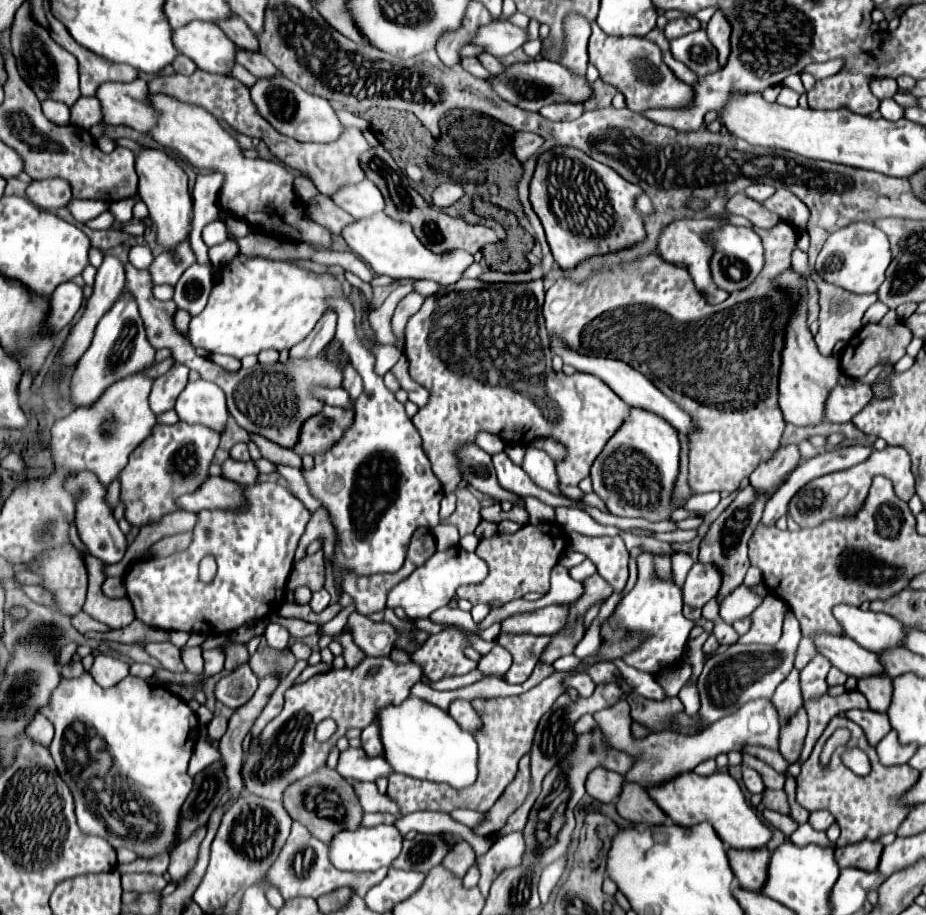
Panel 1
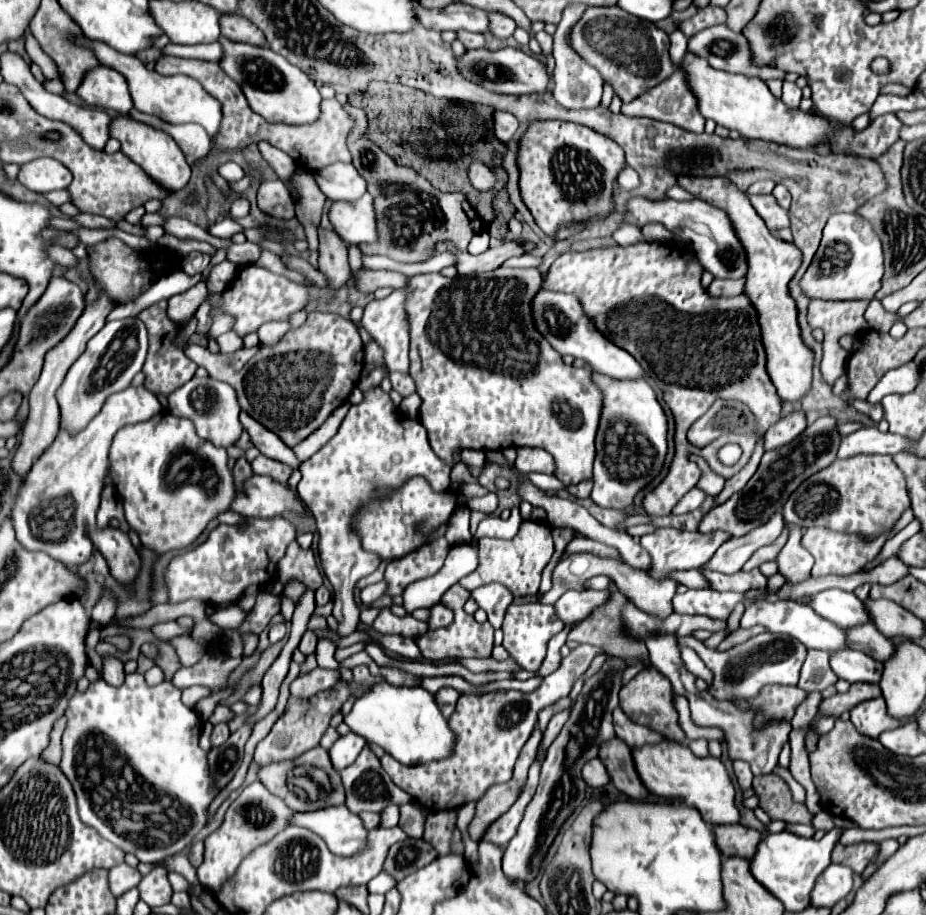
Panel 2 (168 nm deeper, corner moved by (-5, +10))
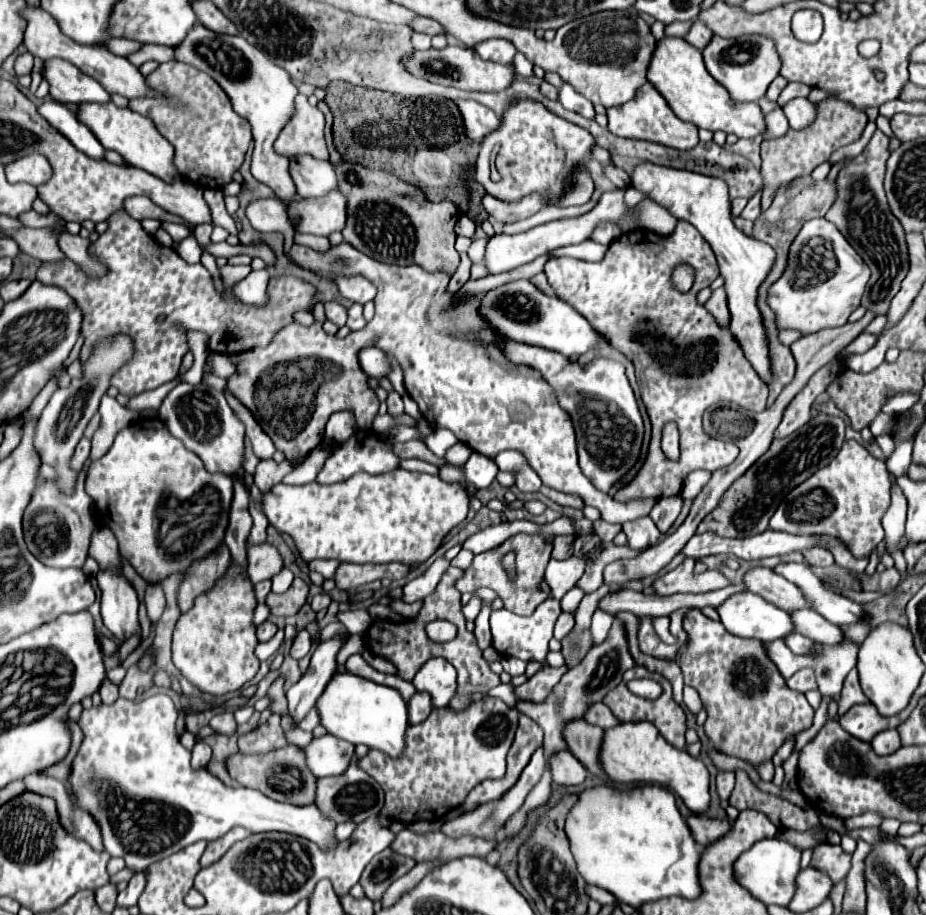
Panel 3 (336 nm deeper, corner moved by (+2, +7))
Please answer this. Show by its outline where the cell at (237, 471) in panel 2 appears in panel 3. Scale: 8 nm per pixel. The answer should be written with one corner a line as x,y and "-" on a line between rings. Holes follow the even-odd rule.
234,482
234,500
230,508
230,524
226,530
226,546
232,556
232,566
226,570
216,584
204,594
196,596
194,606
184,612
174,628
172,638
172,662
180,674
194,684
202,694
224,696
238,692
246,682
250,682
260,660
254,654
258,644
256,626
252,622
256,608
254,584
246,572
246,538
252,528
252,516
248,512
248,492
240,482

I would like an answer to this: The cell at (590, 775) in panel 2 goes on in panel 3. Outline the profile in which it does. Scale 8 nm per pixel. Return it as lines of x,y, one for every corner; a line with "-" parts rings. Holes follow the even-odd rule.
558,750
558,754
550,758
550,774
556,784
576,786
584,782
586,768
568,750

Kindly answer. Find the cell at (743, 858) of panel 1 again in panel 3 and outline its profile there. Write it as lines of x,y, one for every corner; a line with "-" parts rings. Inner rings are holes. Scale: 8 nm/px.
690,814
686,818
686,824
690,826
690,832
694,834
694,840
702,848
712,844
714,840
718,840
720,836
724,836
730,830
728,820
714,820
714,818
708,818
708,816
698,816
698,814

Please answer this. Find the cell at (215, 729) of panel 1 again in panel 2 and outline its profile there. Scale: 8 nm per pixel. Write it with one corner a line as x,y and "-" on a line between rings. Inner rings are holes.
219,723
219,725
215,725
213,735
211,735
211,743
213,743
213,747
219,747
221,743
225,743
225,741
229,739
229,735
231,735
231,731
229,731
229,725
227,725
227,723

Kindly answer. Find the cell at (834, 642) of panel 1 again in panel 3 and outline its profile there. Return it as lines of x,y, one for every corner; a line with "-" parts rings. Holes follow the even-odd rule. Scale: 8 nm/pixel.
750,592
732,594
728,600
724,600
716,608
716,612
718,612
720,622
724,624
724,628
730,634
740,636
740,638
756,638
756,640
762,640
762,642
772,642
776,638
784,638
784,636
794,632
792,620
784,610
780,610
778,606
774,606
774,604
766,602
764,598
760,598
756,594
750,594

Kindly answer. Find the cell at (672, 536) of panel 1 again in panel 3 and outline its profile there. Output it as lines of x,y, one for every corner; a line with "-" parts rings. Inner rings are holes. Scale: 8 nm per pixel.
596,520
594,522
594,528
598,528
598,530
594,530
594,534
606,544
606,542
612,542
612,538
622,530
622,526
620,524
608,524
608,522
602,522
602,520

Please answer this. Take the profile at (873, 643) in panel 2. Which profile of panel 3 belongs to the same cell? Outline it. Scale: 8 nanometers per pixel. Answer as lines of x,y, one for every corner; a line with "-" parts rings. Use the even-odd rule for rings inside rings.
792,610
790,618
794,618
794,630
814,642
838,644
844,640
844,634
838,626
826,622
820,614
812,610

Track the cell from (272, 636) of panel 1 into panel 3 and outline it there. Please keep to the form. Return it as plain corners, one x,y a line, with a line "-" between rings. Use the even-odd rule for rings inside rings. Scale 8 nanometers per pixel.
266,620
266,622
262,622
260,626
256,626
256,636
258,636
258,642
268,642
274,634
276,634
276,624
274,622
270,622
270,620

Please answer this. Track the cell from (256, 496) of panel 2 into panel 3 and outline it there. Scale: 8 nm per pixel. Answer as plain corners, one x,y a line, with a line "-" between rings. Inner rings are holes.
400,468
380,476
358,472
354,474
354,478
330,486
318,482
302,486
276,484
270,492
262,494
262,506
260,506
260,510
268,516
270,524
294,540
296,550
304,562
316,558
334,558
340,562
354,562
354,564
424,562
436,552
442,538
454,526
466,520
468,508
470,508
470,496
462,484
458,482
448,484
438,476
408,472

